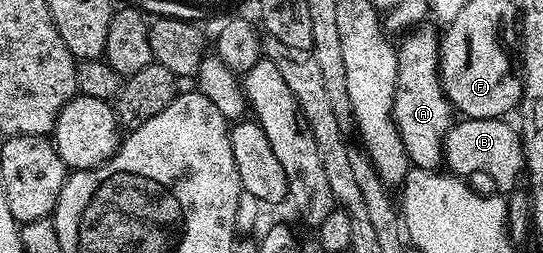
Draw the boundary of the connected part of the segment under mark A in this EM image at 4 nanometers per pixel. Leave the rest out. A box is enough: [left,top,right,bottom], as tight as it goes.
[392,24,454,170]

